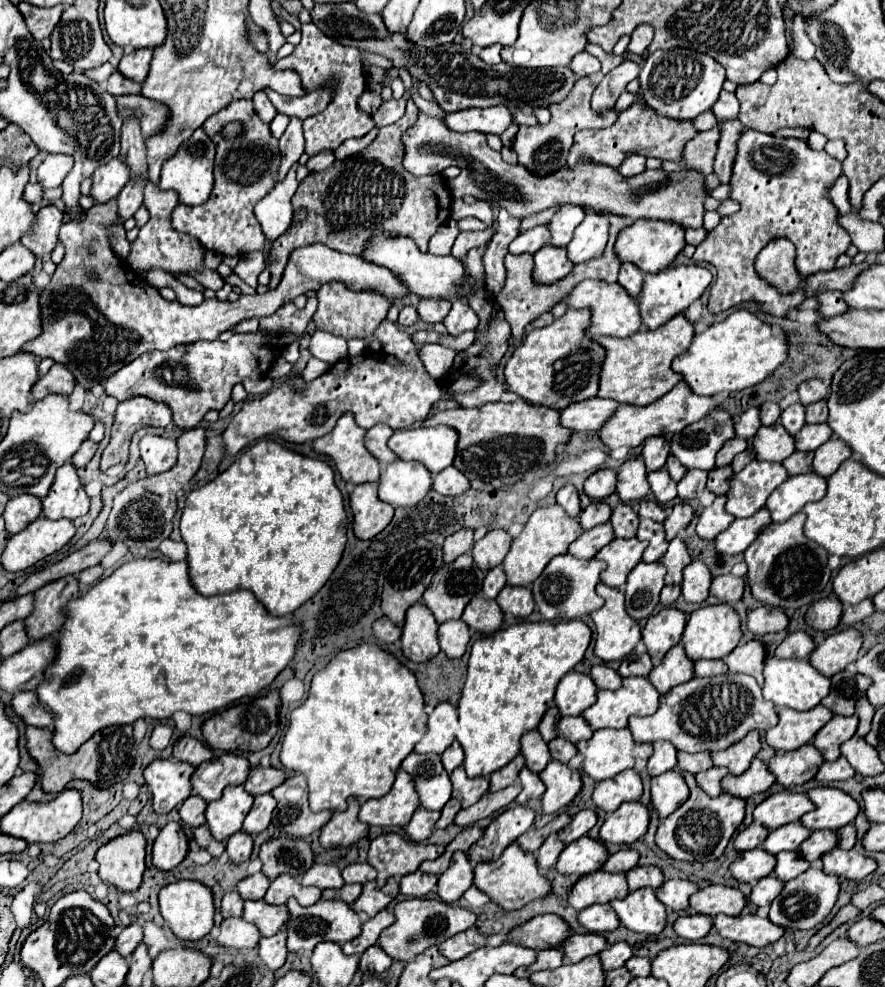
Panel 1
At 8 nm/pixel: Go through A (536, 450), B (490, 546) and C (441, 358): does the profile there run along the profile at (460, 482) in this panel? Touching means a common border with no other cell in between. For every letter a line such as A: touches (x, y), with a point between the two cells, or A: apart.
A: touches (462, 472)
B: apart
C: apart

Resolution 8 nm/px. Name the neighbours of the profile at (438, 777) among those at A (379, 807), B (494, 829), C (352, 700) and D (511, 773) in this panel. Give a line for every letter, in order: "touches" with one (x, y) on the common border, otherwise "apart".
A: touches (413, 784)
B: apart
C: touches (404, 759)
D: apart

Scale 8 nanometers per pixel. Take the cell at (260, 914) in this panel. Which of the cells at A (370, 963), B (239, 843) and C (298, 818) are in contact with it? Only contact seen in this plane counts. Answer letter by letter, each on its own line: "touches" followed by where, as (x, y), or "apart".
A: apart
B: apart
C: apart

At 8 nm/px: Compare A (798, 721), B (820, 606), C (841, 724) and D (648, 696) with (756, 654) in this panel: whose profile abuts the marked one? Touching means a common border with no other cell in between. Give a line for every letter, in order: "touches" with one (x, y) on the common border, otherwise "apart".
A: apart
B: apart
C: apart
D: apart

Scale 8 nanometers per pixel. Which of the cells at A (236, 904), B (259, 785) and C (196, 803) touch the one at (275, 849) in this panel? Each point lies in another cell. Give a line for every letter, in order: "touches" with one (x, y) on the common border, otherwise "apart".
A: apart
B: apart
C: apart

